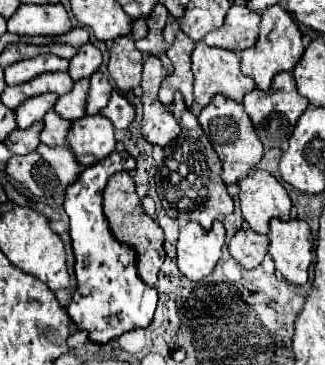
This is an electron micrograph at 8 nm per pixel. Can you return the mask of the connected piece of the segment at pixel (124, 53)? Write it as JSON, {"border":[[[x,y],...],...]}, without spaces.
{"border":[[[138,18],[132,22],[132,32],[112,42],[108,72],[120,90],[132,90],[140,84],[144,54],[134,46],[138,38],[146,34],[146,20]]]}

